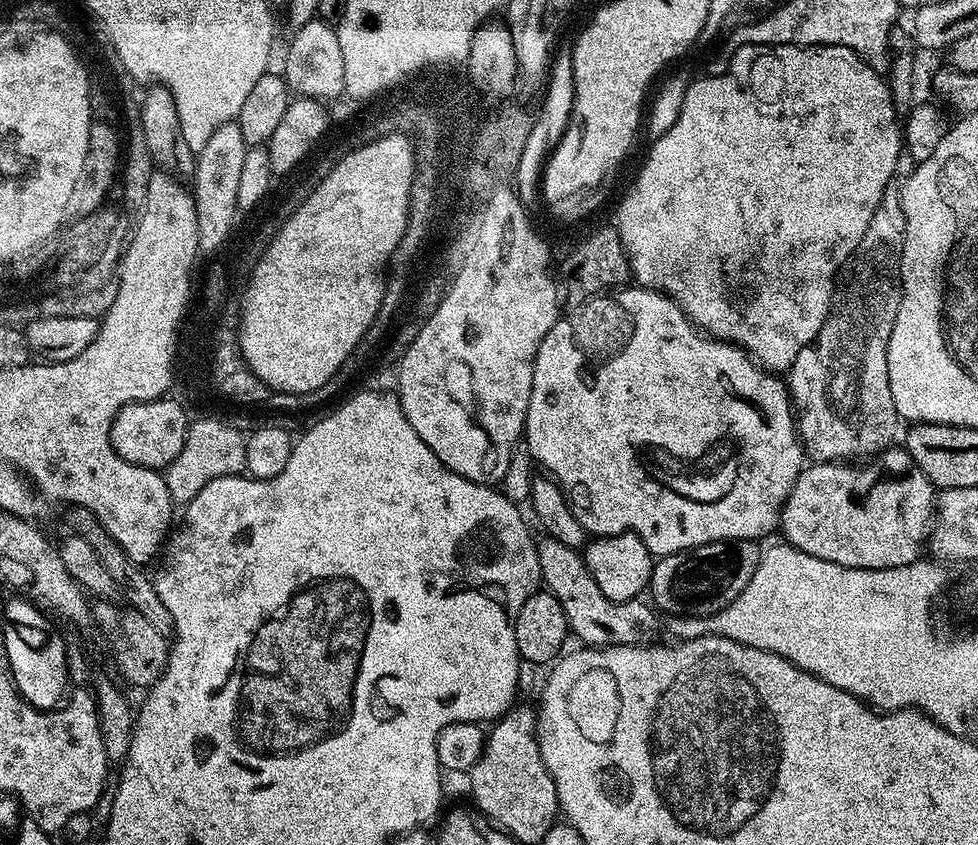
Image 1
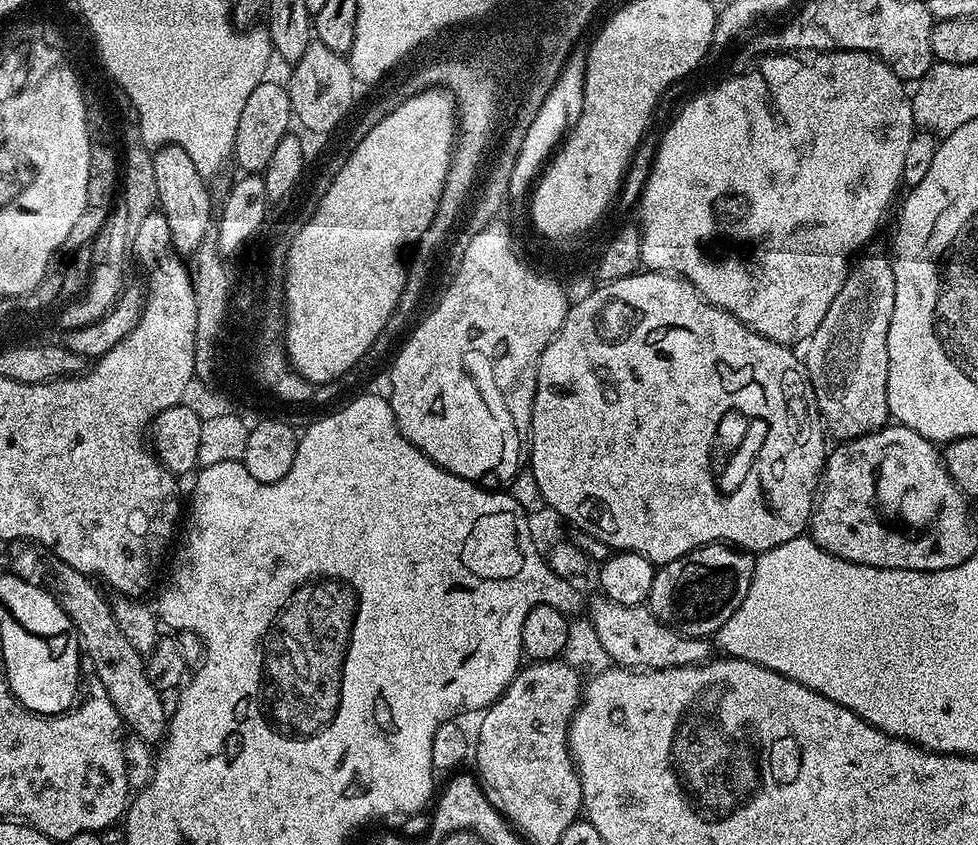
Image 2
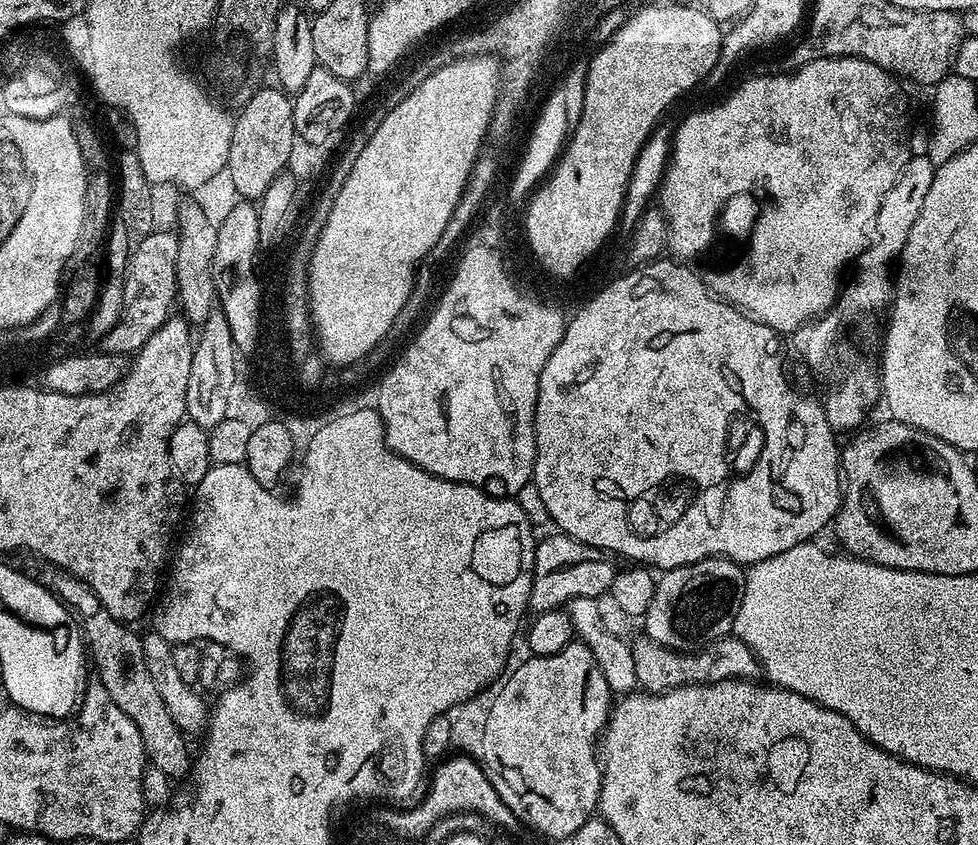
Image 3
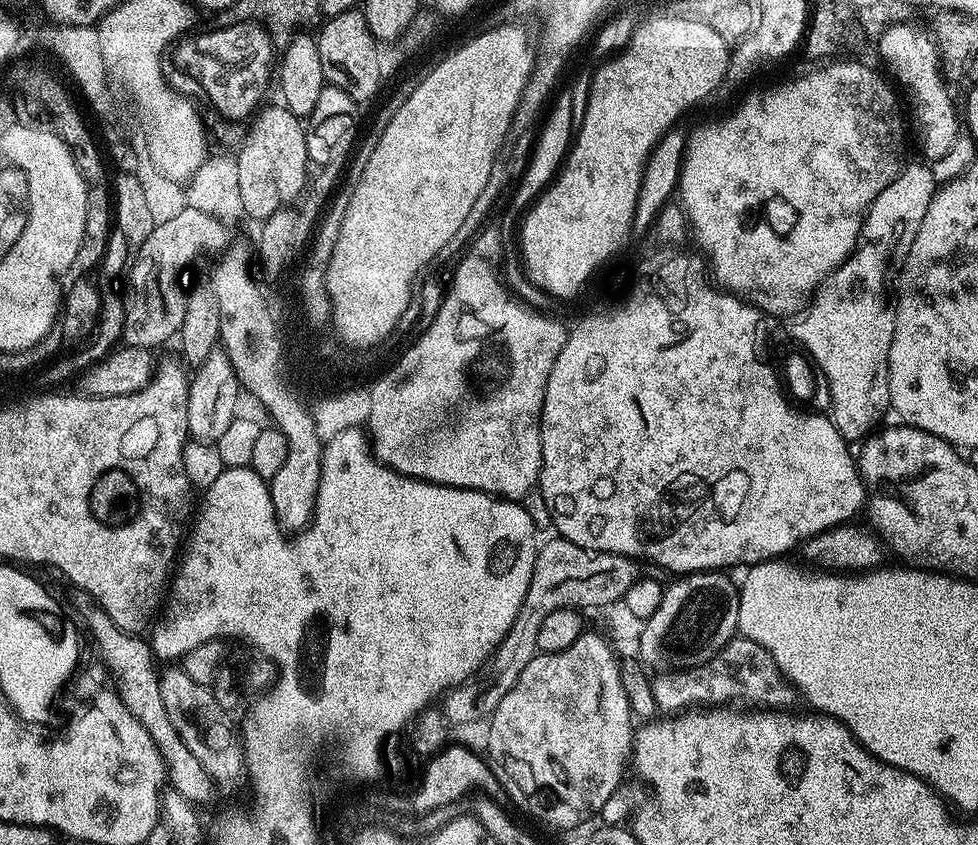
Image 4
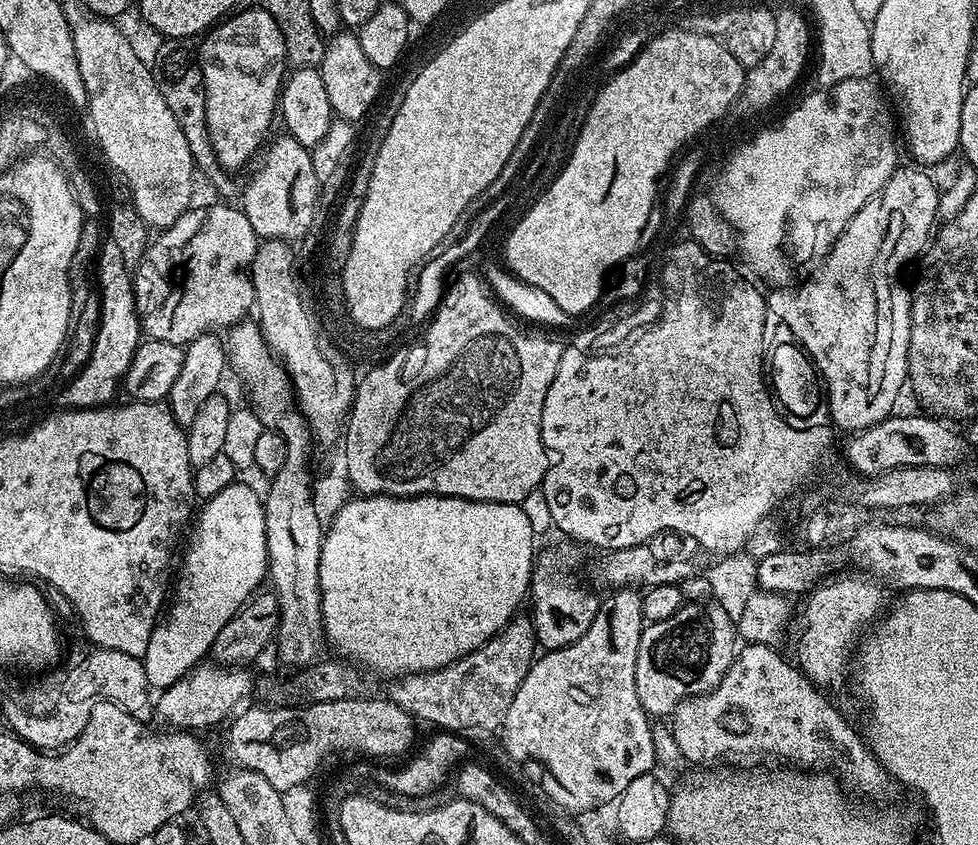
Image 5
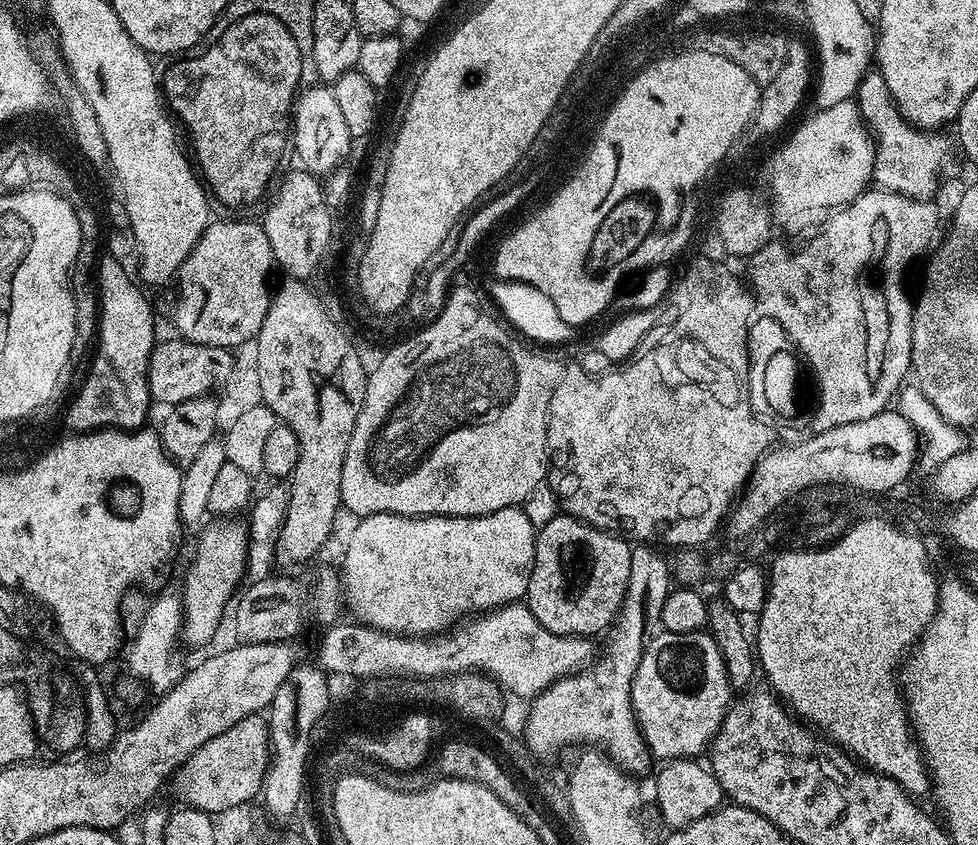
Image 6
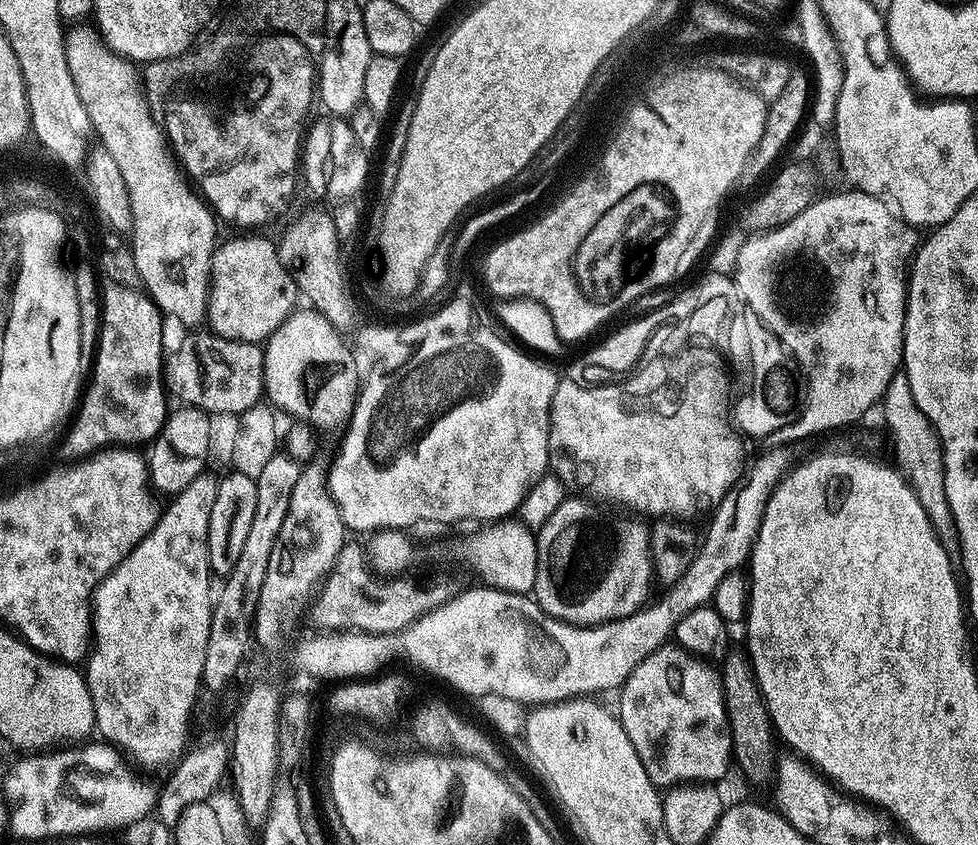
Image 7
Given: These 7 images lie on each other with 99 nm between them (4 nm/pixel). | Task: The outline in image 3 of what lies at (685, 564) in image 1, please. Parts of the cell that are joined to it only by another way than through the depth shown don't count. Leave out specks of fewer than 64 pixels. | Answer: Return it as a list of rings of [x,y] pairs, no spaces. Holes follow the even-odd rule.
[[[711,556],[693,564],[667,569],[657,579],[654,598],[650,602],[648,612],[642,617],[642,624],[648,631],[645,632],[647,639],[667,648],[673,648],[676,652],[694,652],[725,639],[732,632],[732,623],[742,602],[745,579],[745,569],[724,556]]]

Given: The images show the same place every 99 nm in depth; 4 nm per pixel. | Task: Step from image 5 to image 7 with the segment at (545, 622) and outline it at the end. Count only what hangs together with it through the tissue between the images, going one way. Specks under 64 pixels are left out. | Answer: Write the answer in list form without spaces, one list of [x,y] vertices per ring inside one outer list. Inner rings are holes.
[[[565,498],[562,506],[550,514],[550,522],[546,522],[535,533],[534,599],[546,614],[564,620],[567,624],[591,626],[605,624],[607,620],[621,620],[645,607],[649,599],[648,591],[654,585],[652,551],[648,541],[649,525],[640,518],[611,516],[608,512],[611,511],[597,506],[587,498]]]

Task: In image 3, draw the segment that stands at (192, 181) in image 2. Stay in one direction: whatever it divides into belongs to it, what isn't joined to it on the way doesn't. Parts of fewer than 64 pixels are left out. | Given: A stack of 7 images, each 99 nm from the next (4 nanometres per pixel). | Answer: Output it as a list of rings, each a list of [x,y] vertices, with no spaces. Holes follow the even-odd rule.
[[[191,202],[191,204],[182,205],[177,210],[174,228],[178,233],[176,238],[178,242],[176,255],[178,308],[189,325],[203,326],[208,320],[208,315],[218,304],[216,278],[212,266],[214,246],[218,246],[217,227],[210,224],[198,203]]]

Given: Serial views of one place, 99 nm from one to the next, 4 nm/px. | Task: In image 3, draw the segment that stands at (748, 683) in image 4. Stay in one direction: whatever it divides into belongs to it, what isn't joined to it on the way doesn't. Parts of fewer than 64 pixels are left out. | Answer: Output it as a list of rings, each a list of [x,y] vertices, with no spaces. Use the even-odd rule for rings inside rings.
[[[647,638],[641,639],[641,644],[631,645],[636,667],[636,679],[649,692],[666,692],[669,688],[681,688],[683,684],[713,684],[719,680],[756,680],[762,669],[754,653],[740,640],[725,638],[694,652],[676,652]]]

